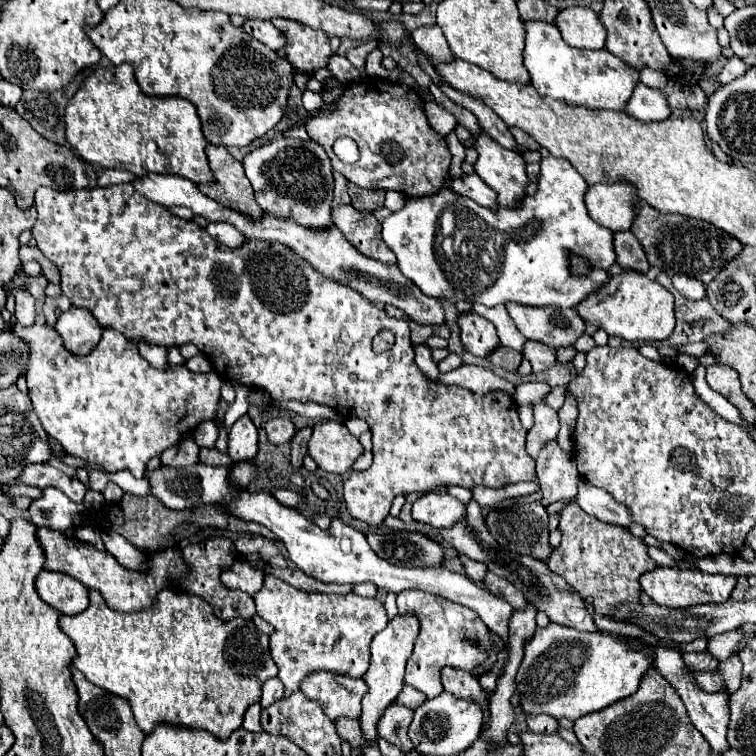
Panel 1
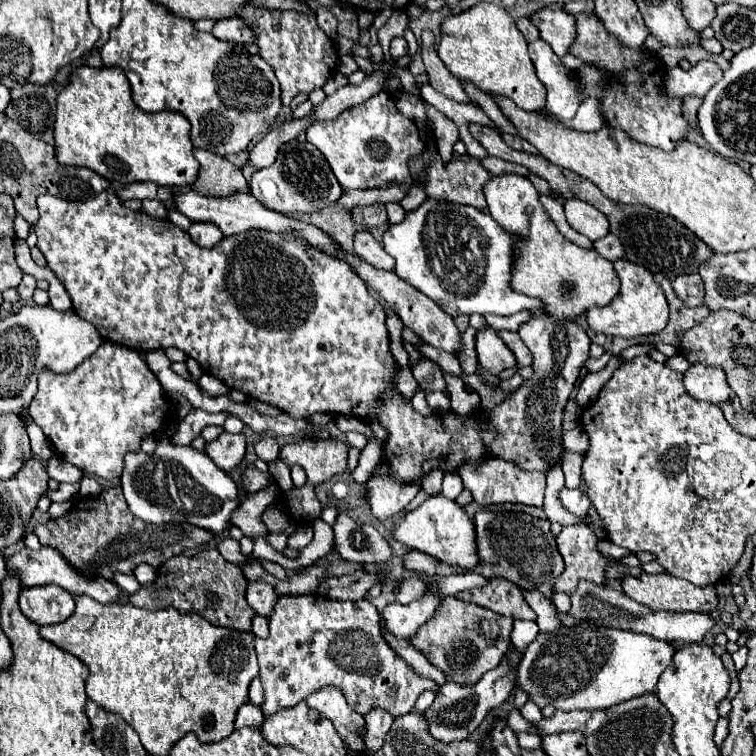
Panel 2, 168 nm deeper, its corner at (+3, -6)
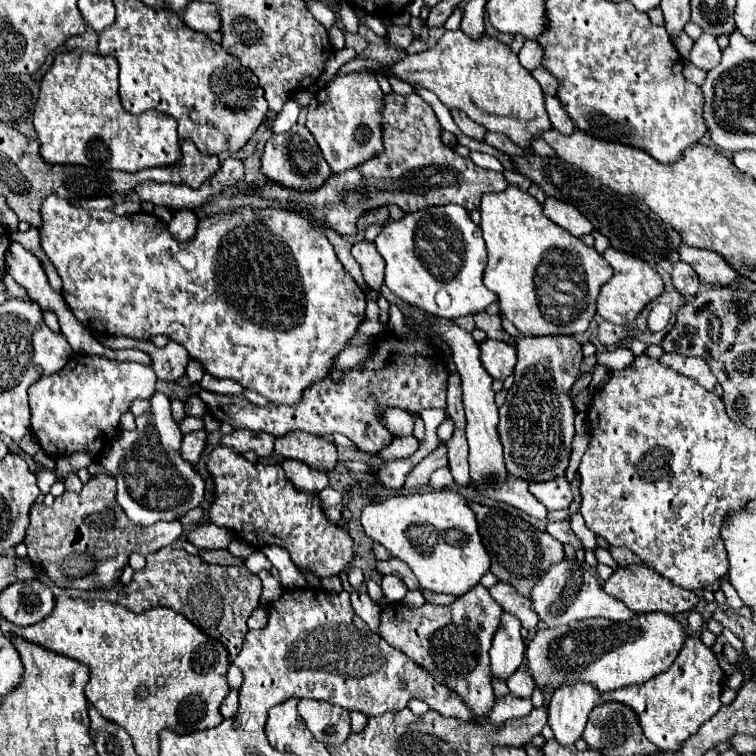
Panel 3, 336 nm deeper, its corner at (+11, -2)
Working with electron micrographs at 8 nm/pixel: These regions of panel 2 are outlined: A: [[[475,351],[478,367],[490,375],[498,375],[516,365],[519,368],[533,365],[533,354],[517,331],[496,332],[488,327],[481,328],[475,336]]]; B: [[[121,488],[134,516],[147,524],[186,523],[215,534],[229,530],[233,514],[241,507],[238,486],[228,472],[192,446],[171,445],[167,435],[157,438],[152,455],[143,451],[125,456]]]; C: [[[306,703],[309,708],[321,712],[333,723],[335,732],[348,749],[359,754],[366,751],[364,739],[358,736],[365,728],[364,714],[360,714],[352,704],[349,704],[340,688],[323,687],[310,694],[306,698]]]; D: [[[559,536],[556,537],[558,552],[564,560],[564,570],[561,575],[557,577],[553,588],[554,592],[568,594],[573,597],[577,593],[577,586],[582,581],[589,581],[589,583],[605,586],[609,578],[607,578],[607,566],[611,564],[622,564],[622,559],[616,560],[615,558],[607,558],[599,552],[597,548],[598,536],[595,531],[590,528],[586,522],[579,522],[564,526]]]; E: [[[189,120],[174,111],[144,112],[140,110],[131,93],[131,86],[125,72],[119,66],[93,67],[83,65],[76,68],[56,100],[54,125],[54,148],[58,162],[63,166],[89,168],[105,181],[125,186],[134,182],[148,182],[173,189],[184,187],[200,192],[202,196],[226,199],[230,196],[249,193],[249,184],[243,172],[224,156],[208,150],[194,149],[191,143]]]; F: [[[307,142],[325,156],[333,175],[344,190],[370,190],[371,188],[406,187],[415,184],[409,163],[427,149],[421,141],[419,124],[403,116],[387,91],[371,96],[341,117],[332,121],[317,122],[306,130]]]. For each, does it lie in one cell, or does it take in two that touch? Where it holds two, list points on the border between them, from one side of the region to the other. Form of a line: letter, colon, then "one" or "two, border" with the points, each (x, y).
A: two, border (497, 332), (498, 337), (514, 356), (516, 364)
B: one
C: one
D: one
E: two, border (194, 149), (193, 154), (198, 162), (199, 171), (198, 176), (189, 188)
F: one

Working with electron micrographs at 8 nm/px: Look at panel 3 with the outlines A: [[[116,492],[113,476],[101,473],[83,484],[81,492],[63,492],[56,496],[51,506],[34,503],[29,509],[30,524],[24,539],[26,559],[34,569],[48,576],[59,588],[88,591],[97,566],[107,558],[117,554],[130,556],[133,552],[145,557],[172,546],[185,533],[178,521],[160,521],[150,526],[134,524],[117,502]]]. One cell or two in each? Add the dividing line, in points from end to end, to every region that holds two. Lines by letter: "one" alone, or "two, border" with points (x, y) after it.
A: one

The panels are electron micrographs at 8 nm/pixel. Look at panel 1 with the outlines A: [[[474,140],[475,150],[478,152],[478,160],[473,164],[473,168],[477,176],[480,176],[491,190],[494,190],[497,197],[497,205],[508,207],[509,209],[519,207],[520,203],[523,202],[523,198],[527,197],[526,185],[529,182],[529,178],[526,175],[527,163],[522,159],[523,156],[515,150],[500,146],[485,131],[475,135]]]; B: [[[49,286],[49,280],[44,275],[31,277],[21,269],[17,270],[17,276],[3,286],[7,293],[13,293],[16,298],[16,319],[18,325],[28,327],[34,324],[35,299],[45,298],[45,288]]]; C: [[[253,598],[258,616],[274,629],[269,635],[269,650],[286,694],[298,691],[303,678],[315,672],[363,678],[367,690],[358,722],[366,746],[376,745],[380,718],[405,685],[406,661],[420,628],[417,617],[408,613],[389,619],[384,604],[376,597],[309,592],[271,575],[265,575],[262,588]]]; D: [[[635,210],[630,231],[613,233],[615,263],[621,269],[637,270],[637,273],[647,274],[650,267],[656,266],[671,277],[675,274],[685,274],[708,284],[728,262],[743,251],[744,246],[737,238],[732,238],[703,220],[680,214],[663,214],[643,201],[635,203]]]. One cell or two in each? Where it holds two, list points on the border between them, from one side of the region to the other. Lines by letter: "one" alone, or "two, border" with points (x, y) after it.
A: one
B: two, border (13, 292), (18, 286), (22, 286), (34, 299)
C: two, border (389, 619), (386, 625), (371, 640), (370, 663), (363, 677)
D: two, border (628, 231), (637, 239), (650, 266)

